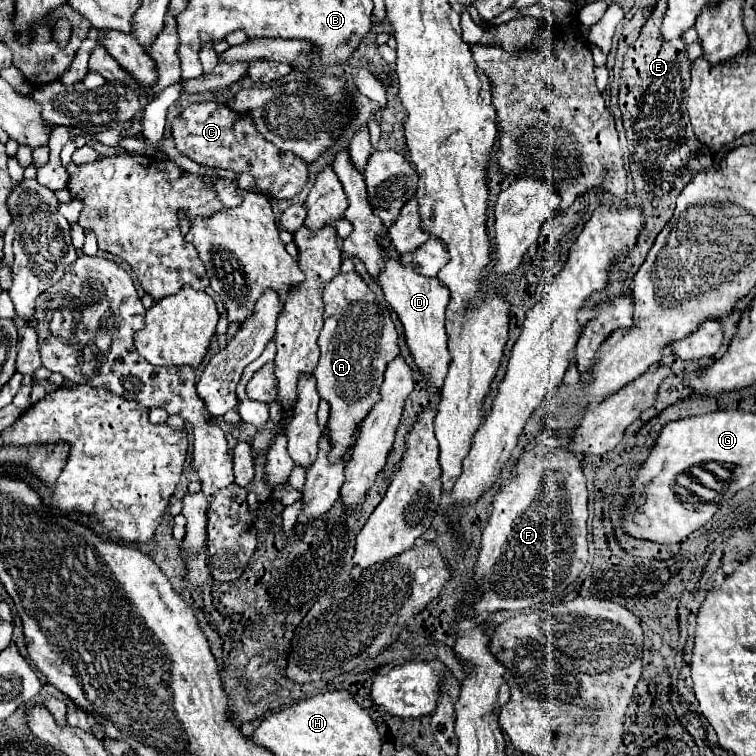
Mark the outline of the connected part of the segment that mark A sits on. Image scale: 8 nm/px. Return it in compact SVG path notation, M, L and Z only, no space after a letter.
M356 271L340 273L324 287L324 305L324 327L318 337L320 361L314 369L314 377L318 381L320 397L330 403L330 461L338 461L352 445L356 425L380 399L378 389L382 385L384 369L400 349L390 311L376 303L374 293Z

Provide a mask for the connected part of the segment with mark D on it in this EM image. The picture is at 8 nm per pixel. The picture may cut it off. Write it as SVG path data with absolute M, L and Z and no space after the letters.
M386 239L386 263L382 263L382 271L378 275L380 287L384 291L384 299L390 303L390 307L396 311L404 333L406 343L410 347L410 353L428 379L430 391L438 391L444 383L448 365L450 365L450 353L448 353L448 335L444 329L446 323L446 307L450 293L446 287L440 287L436 277L424 277L414 271L414 267L404 265L400 261L398 251L394 251L390 239Z

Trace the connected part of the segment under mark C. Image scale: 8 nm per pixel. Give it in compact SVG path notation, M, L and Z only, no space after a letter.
M192 103L172 123L172 139L176 149L188 159L220 169L232 169L236 173L250 173L256 179L256 189L272 199L292 199L298 195L308 179L306 163L270 145L252 125L248 115L234 113L228 105L220 103Z

